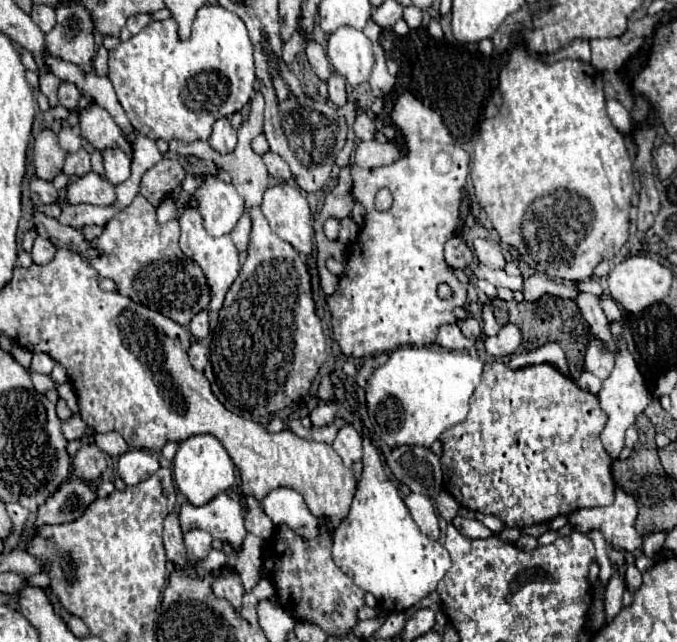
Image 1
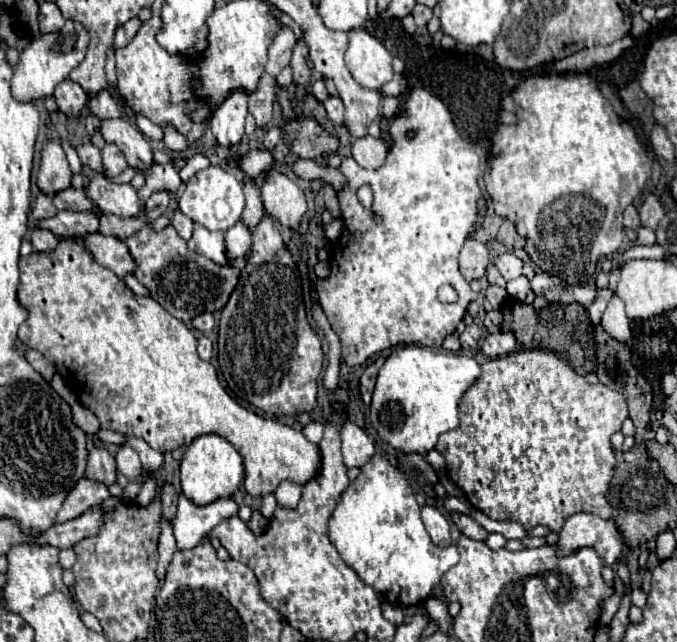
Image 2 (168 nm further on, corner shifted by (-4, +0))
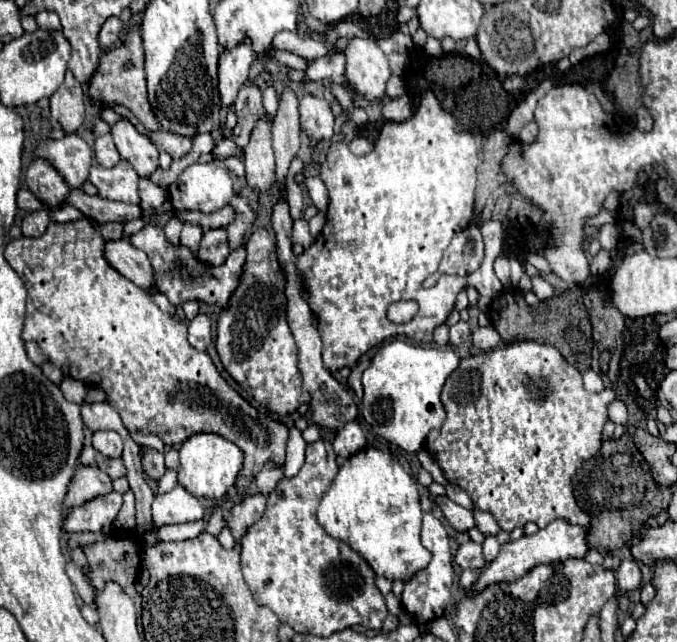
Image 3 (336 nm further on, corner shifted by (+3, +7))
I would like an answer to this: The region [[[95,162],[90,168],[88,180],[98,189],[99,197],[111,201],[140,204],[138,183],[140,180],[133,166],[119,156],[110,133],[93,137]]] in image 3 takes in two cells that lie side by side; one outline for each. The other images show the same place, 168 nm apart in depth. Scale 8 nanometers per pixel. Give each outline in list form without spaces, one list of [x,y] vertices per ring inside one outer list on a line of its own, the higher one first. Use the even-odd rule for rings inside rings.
[[[110,133],[93,137],[92,141],[95,162],[101,164],[102,167],[111,168],[119,163],[121,157],[115,146],[115,142]]]
[[[123,158],[111,168],[93,162],[88,180],[98,189],[99,197],[102,199],[140,204],[140,177],[133,166]]]

